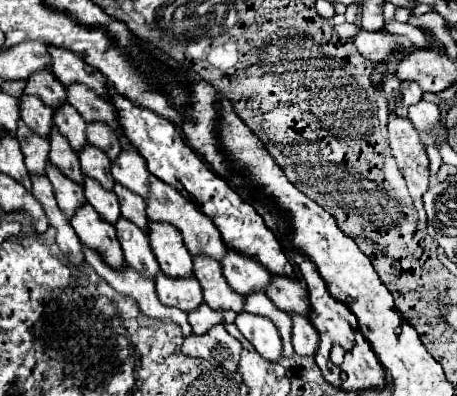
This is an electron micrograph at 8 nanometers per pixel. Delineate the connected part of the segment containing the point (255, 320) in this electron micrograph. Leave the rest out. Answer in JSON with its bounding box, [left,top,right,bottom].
[236,311,282,361]

